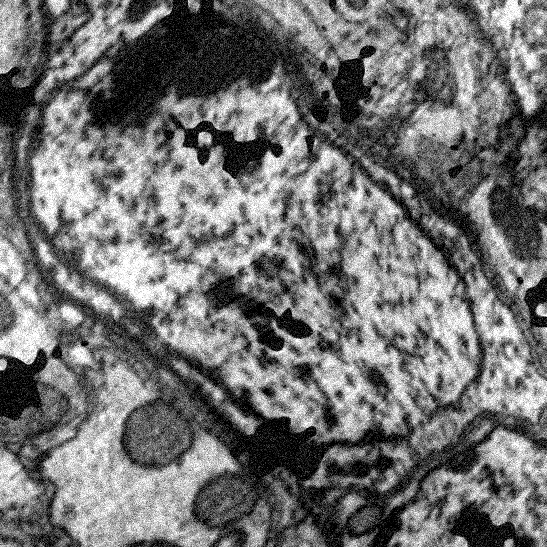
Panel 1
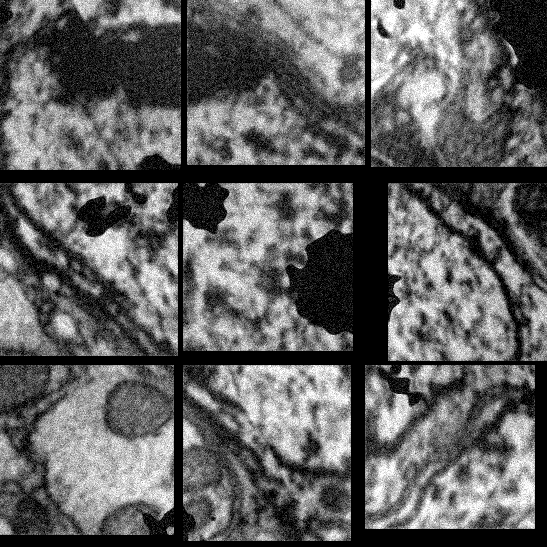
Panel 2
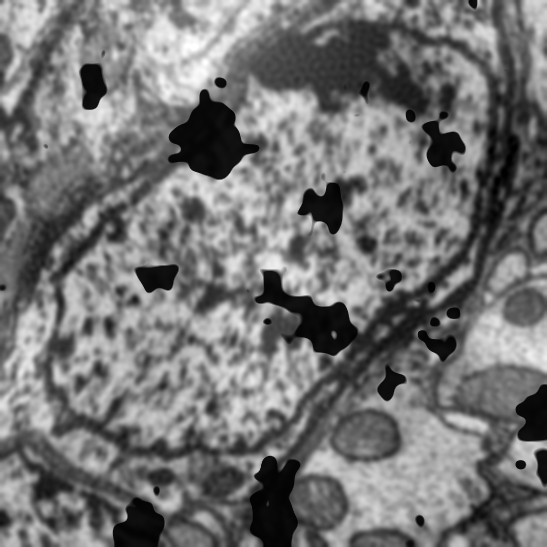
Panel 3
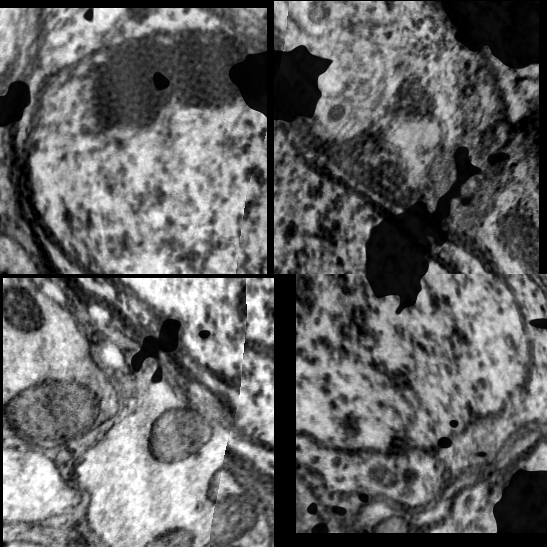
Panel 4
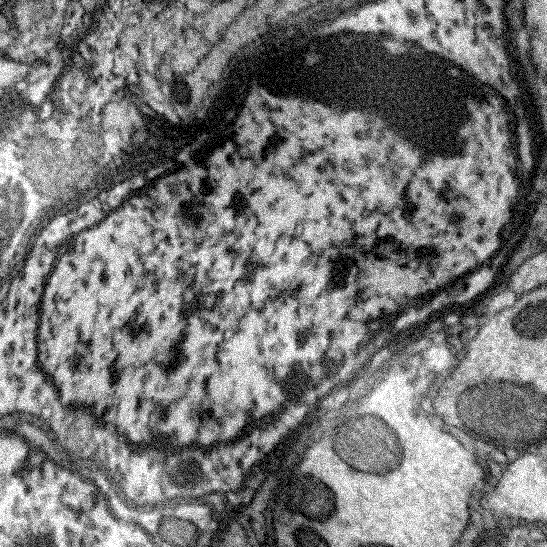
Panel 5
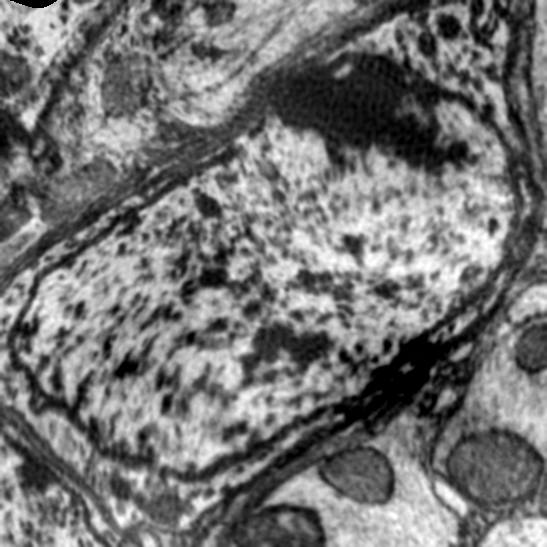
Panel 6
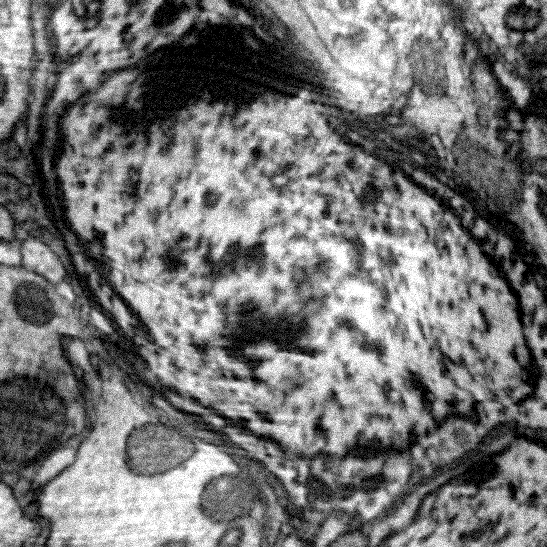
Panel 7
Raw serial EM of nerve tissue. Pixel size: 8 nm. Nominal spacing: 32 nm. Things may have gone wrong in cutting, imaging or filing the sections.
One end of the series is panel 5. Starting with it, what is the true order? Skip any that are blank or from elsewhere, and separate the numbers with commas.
5, 2, 4, 1, 7, 6, 3

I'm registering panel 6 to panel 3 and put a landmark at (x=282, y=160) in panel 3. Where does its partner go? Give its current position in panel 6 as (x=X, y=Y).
(x=291, y=197)

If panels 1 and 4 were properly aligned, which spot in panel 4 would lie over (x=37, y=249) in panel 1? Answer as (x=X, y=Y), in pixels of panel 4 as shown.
(x=48, y=253)

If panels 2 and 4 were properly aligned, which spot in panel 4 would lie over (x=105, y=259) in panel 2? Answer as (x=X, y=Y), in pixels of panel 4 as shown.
(x=154, y=286)

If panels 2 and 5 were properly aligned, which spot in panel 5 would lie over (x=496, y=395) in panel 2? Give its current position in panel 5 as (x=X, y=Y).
(x=28, y=423)

